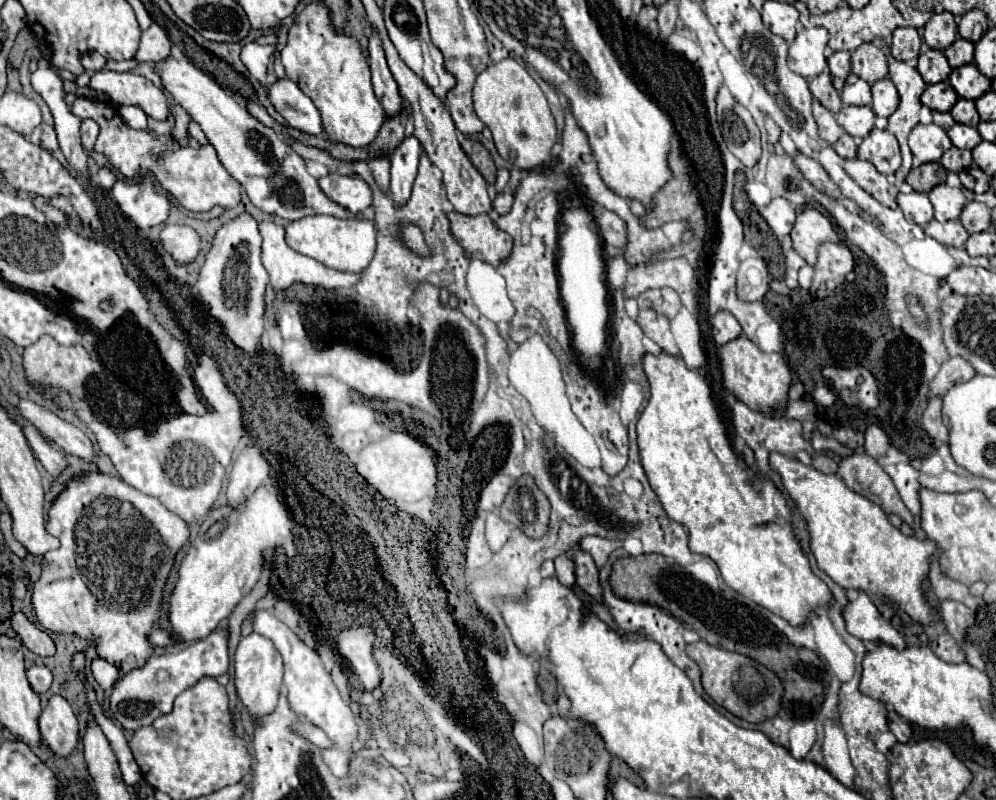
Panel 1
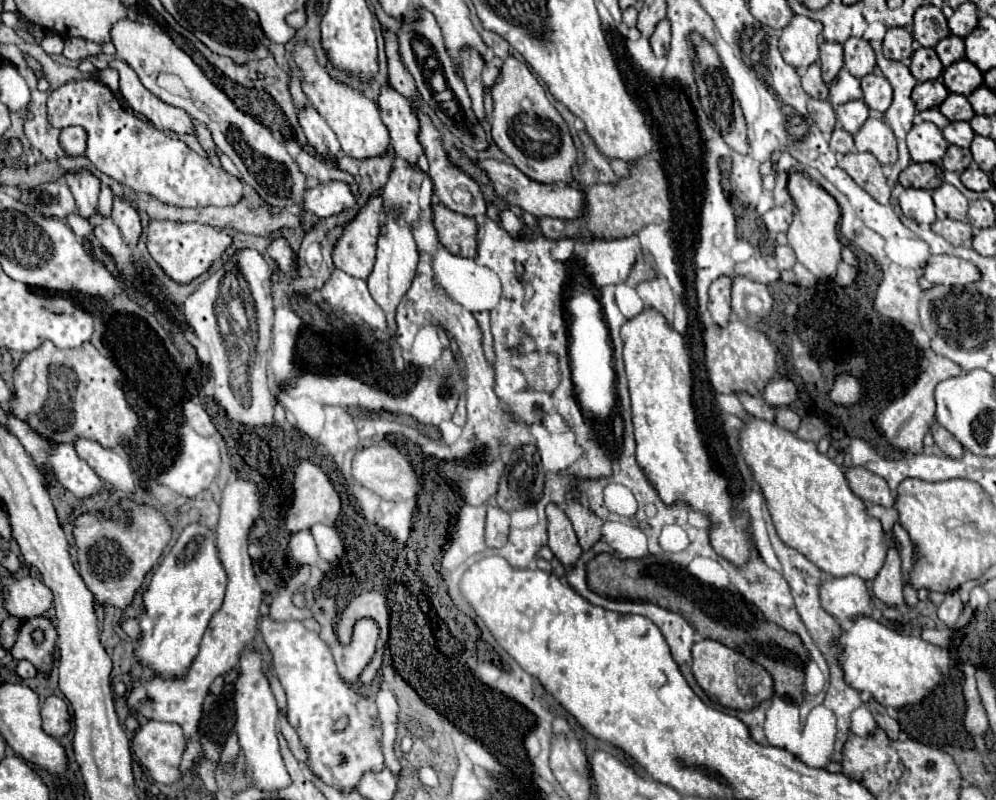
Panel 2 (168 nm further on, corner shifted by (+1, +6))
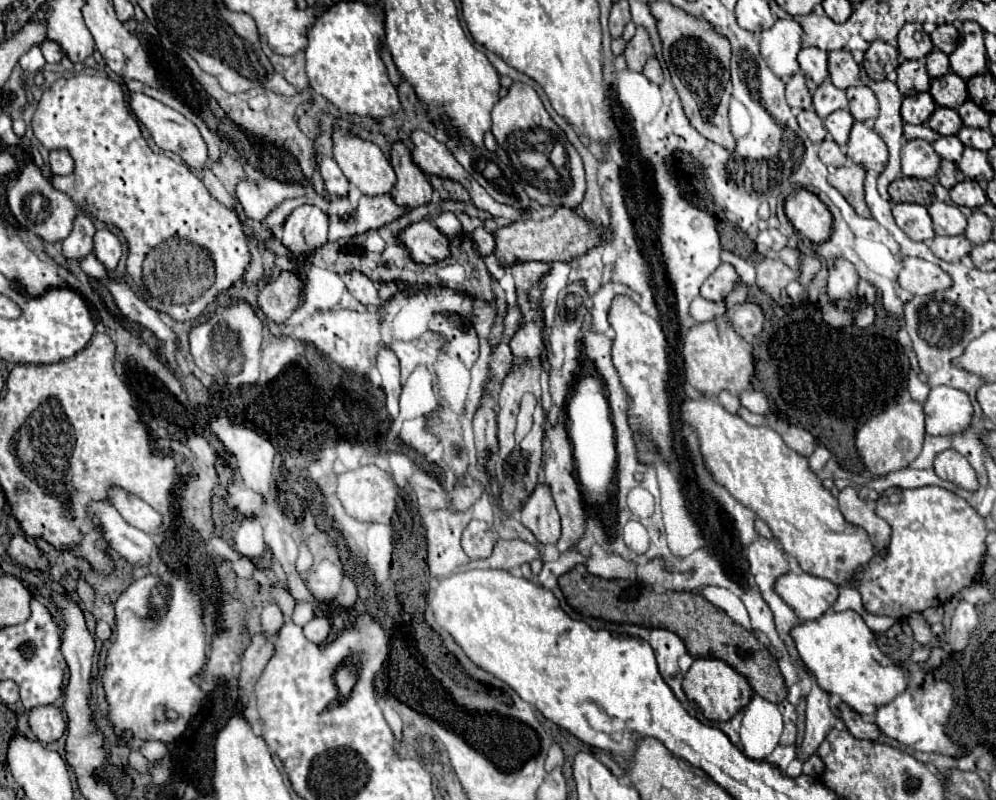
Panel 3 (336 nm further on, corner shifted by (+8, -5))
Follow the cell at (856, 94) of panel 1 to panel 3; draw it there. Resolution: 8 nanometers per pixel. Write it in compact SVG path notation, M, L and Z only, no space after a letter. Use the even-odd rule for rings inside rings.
M829 79L823 81L815 93L813 93L813 109L815 113L825 119L827 115L831 115L837 109L845 109L847 107L847 97L843 89L837 89Z

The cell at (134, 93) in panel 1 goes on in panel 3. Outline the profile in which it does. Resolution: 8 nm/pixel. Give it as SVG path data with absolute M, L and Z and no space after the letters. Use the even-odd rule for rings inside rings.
M129 93L131 97L131 109L135 113L135 117L151 131L155 143L163 149L163 151L171 151L171 153L177 153L189 167L197 169L197 171L203 171L207 169L207 143L203 141L199 129L187 119L183 117L179 111L163 105L161 101L153 99L153 97L147 97L143 93Z

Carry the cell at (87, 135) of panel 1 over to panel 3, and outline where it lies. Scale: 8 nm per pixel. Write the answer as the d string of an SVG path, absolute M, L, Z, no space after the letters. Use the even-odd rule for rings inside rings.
M65 149L49 153L49 165L53 175L69 175L73 171L73 159Z

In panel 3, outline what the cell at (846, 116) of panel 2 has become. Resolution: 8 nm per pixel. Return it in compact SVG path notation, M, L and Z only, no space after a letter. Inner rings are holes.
M841 109L841 111L835 111L835 113L831 113L829 117L825 117L823 119L823 125L825 125L825 129L829 131L829 135L833 137L833 141L845 151L845 145L847 145L847 141L849 141L849 131L851 131L851 127L853 127L853 117L851 117L851 113L847 111L847 109Z

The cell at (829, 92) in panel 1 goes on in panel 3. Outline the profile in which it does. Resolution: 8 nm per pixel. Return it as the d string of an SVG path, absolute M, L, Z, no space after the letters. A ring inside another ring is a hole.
M795 73L787 85L785 85L785 93L787 93L787 103L793 109L811 109L813 101L811 101L811 93L805 85L805 77L803 73Z

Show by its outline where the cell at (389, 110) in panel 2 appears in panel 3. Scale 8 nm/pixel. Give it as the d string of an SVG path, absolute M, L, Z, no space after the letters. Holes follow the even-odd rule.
M403 143L391 147L391 165L397 175L397 185L391 193L397 205L403 205L407 211L431 203L433 189L423 175L423 171L413 163L409 149Z

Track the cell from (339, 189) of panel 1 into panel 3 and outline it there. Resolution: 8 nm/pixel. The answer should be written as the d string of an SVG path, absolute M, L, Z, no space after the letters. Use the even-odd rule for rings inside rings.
M313 205L297 207L283 225L281 243L291 253L293 259L291 271L299 277L301 291L307 281L305 267L309 265L305 257L315 253L319 247L327 243L327 227L329 227L329 217Z

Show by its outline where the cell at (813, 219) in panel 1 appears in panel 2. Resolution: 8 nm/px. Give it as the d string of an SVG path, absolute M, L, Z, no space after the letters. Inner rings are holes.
M792 170L788 176L788 192L796 202L794 220L788 228L788 244L794 248L798 262L804 264L816 278L834 278L836 268L842 262L842 242L838 240L838 220L840 206L838 202L818 184L802 176L802 172Z

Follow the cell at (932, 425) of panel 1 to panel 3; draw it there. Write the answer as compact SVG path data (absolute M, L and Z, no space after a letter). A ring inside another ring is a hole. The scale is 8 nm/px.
M947 449L947 451L937 455L935 473L943 481L951 481L953 485L959 485L961 489L967 489L967 491L979 489L979 481L977 481L975 469L969 465L969 461L965 457L961 457L953 449Z

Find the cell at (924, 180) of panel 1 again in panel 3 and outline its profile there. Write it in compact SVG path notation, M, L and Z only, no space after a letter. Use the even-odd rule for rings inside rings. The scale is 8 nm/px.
M895 179L889 185L889 195L893 203L919 203L931 205L933 201L933 185L927 179Z

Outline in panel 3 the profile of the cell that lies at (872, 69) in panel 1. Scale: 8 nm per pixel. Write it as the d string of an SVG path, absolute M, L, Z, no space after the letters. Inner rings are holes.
M849 51L829 53L829 79L839 89L847 89L859 81L859 65Z

